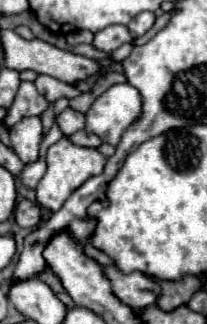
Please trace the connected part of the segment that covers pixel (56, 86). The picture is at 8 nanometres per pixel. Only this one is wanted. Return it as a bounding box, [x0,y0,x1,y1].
[34,75,80,103]

